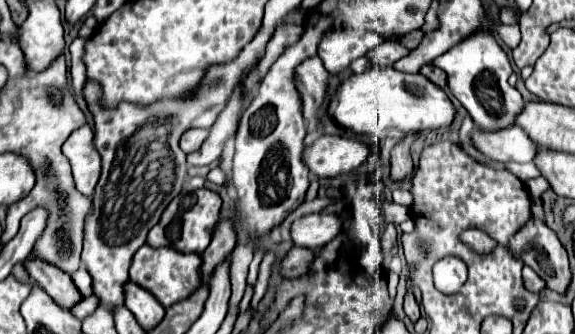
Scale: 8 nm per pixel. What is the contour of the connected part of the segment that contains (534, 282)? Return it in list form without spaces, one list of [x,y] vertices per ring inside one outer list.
[[[529,266],[523,268],[523,282],[525,282],[525,288],[531,290],[531,292],[535,292],[535,294],[545,288],[545,282],[543,282],[543,280],[537,276],[537,273],[533,272]]]

